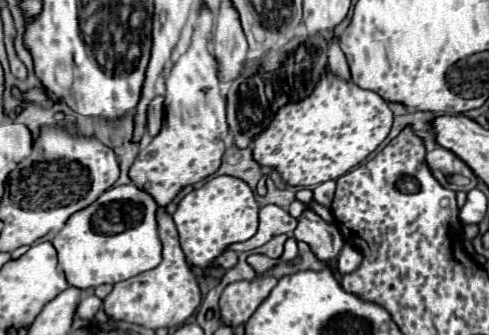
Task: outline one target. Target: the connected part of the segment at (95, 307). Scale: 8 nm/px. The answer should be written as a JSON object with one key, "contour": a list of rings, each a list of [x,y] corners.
{"contour":[[[94,294],[86,297],[84,296],[78,304],[75,316],[82,319],[92,319],[102,307],[102,304],[103,301]]]}

